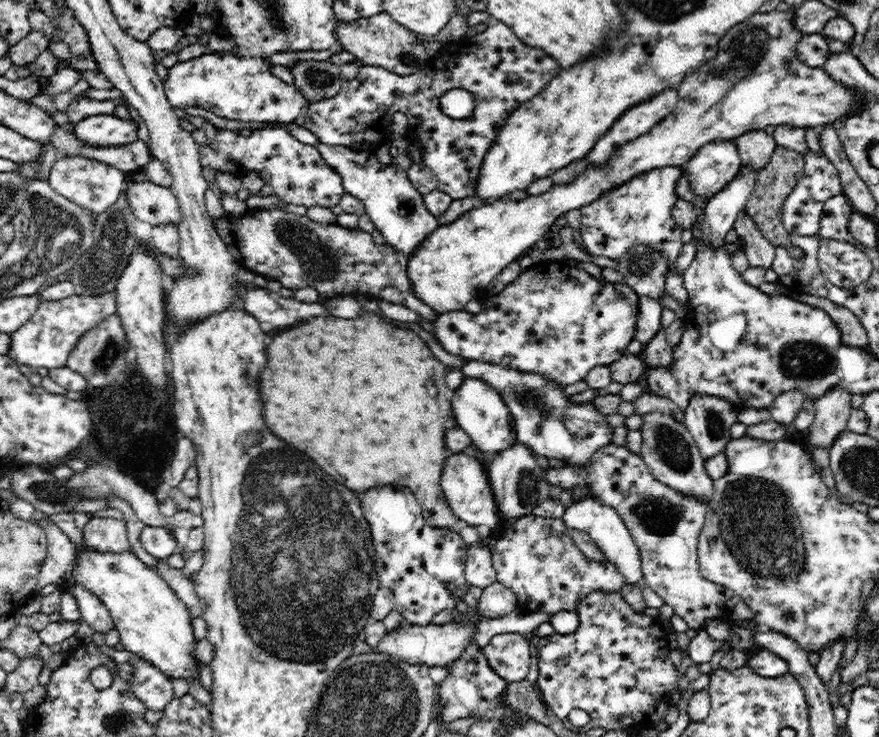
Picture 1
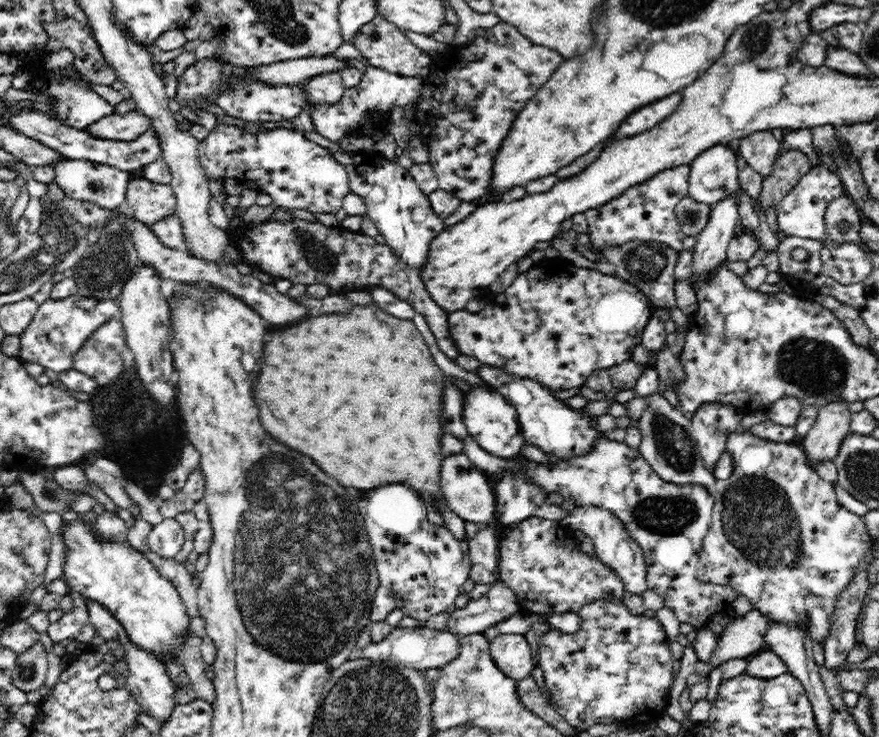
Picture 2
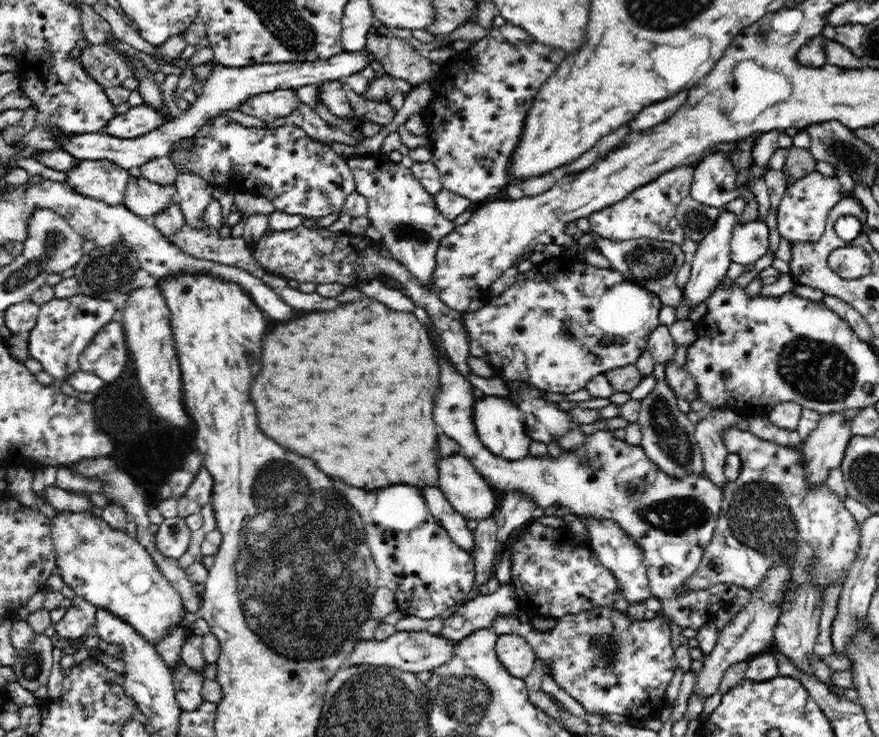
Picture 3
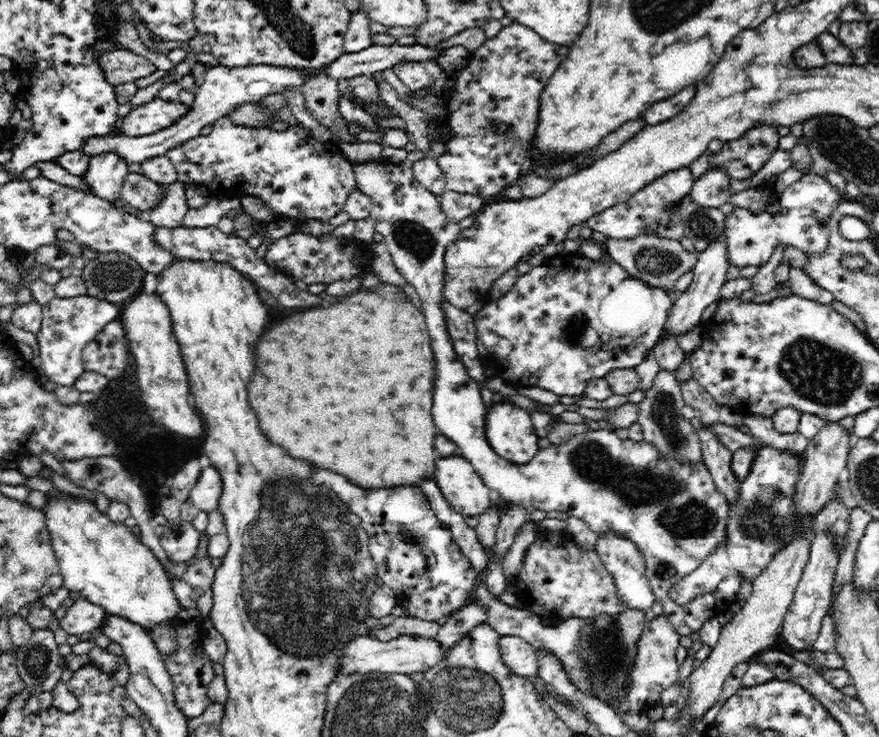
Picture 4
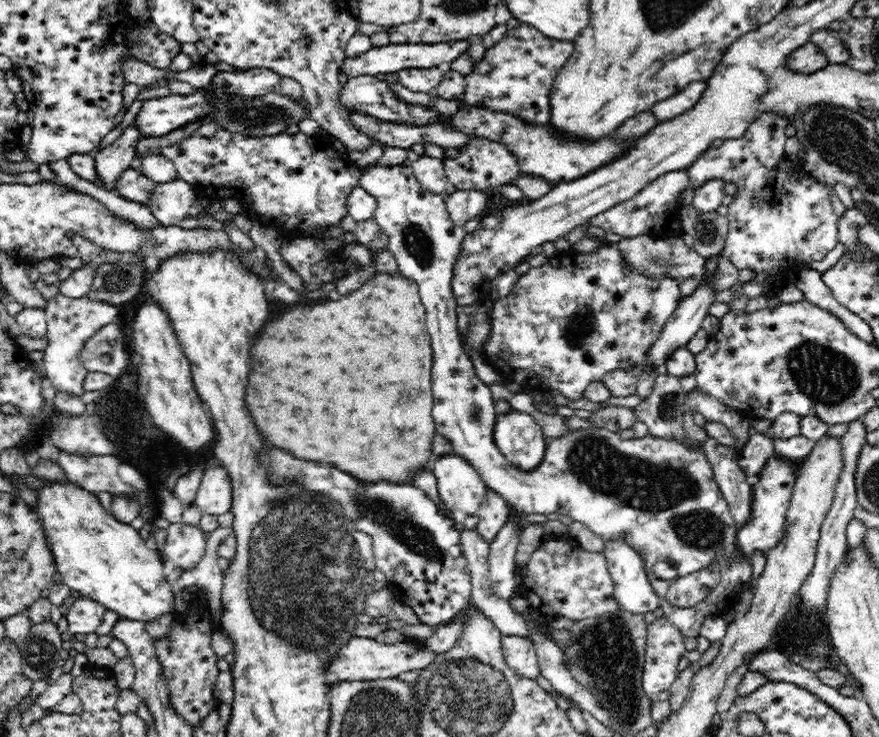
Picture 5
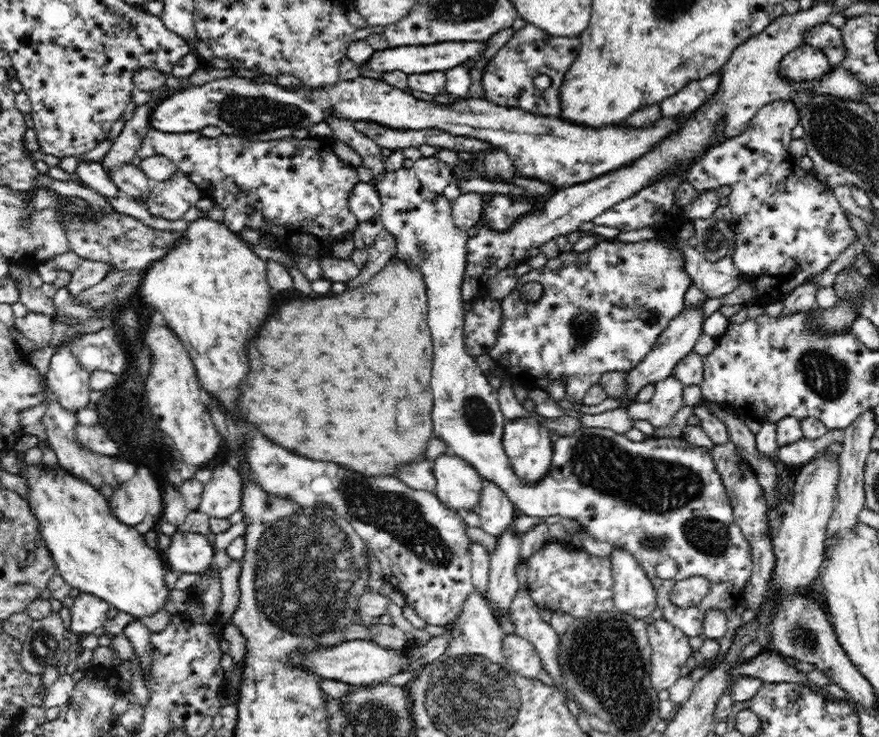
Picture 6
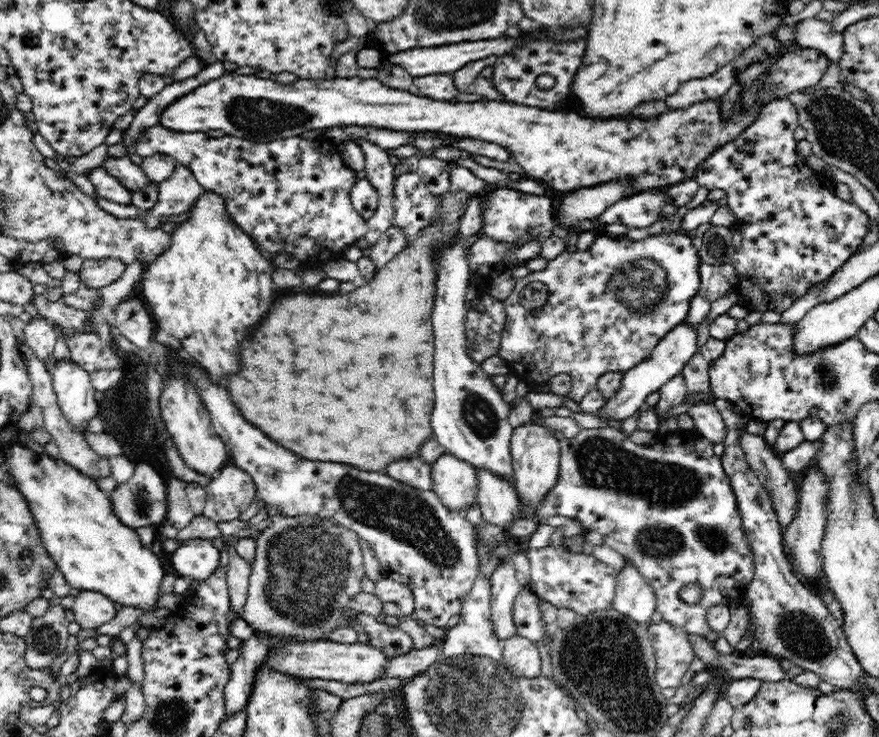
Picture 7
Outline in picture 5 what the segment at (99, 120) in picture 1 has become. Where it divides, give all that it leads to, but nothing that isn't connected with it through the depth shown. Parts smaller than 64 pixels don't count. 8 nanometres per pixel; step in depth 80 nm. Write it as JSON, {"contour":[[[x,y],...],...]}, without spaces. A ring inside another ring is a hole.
{"contour":[[[216,87],[194,90],[189,96],[171,94],[166,98],[152,98],[143,102],[142,109],[137,113],[134,125],[142,133],[142,137],[161,136],[174,130],[182,130],[184,126],[200,125],[200,122],[214,122],[216,125],[236,134],[247,134],[250,138],[275,137],[284,134],[292,124],[298,125],[302,118],[310,118],[308,103],[300,102],[269,91],[255,98],[244,98],[240,95],[216,95]]]}

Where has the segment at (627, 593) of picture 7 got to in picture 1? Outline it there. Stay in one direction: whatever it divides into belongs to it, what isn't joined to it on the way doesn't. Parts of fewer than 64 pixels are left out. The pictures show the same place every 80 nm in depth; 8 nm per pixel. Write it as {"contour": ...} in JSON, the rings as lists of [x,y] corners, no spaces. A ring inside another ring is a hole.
{"contour":[[[586,497],[583,498],[583,502],[572,503],[570,507],[565,508],[562,517],[566,528],[578,529],[588,533],[589,538],[596,542],[597,549],[604,554],[606,562],[617,567],[628,585],[638,584],[638,582],[644,580],[640,550],[636,547],[625,522],[616,512],[616,509],[603,505],[602,502],[596,500],[596,497]]]}

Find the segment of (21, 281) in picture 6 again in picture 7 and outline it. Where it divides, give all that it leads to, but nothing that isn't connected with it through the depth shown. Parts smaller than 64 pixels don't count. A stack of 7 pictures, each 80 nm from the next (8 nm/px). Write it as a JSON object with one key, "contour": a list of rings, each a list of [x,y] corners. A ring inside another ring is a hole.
{"contour":[[[42,293],[41,295],[34,294],[34,296],[30,297],[29,302],[30,304],[34,304],[42,317],[46,317],[56,325],[60,324],[66,328],[71,328],[77,333],[100,333],[83,330],[84,325],[90,318],[88,311],[68,306],[62,300],[52,302],[46,293]]]}

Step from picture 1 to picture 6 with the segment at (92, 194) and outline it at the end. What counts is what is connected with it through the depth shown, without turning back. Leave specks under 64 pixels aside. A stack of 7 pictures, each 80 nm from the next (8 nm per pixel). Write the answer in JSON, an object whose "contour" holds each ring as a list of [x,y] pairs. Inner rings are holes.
{"contour":[[[169,88],[164,96],[154,97],[149,103],[137,106],[132,118],[126,122],[120,135],[114,140],[112,147],[99,162],[109,173],[109,168],[117,166],[118,163],[130,163],[137,155],[137,150],[144,141],[146,134],[152,129],[152,113],[156,106],[166,101],[172,94],[182,92],[183,89],[170,91]]]}

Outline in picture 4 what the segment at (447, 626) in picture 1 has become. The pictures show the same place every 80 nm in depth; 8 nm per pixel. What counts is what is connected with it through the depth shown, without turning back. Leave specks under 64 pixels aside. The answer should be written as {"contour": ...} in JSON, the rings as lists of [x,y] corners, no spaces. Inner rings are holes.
{"contour":[[[362,634],[348,643],[344,654],[338,660],[338,672],[345,676],[352,674],[368,674],[368,672],[382,672],[382,674],[411,675],[415,672],[425,672],[429,667],[436,666],[448,652],[434,638],[417,635],[401,634],[389,641],[381,641],[374,636]]]}

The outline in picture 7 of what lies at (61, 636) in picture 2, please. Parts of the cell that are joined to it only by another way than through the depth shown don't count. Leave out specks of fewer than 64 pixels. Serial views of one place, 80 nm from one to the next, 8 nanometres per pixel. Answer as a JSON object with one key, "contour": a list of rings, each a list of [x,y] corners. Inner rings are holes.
{"contour":[[[81,591],[74,597],[72,612],[82,629],[94,630],[110,622],[117,614],[115,603],[102,593]]]}

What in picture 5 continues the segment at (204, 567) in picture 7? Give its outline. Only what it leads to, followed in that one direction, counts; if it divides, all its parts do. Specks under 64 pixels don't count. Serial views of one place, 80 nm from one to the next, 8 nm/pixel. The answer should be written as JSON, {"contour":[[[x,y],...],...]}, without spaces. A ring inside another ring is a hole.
{"contour":[[[182,522],[169,523],[162,554],[177,568],[192,570],[205,555],[208,532]]]}

